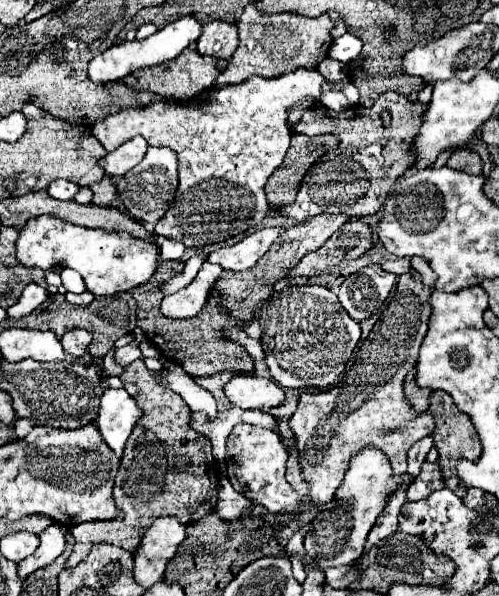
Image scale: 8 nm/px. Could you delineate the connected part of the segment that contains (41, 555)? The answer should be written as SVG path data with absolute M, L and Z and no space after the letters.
M54 523L54 525L46 527L46 531L42 531L38 535L38 539L40 539L38 549L30 557L26 557L22 563L18 563L18 575L22 575L22 579L26 579L36 569L54 561L64 551L64 545L66 545L64 533L66 533L66 527L62 527L62 525Z

